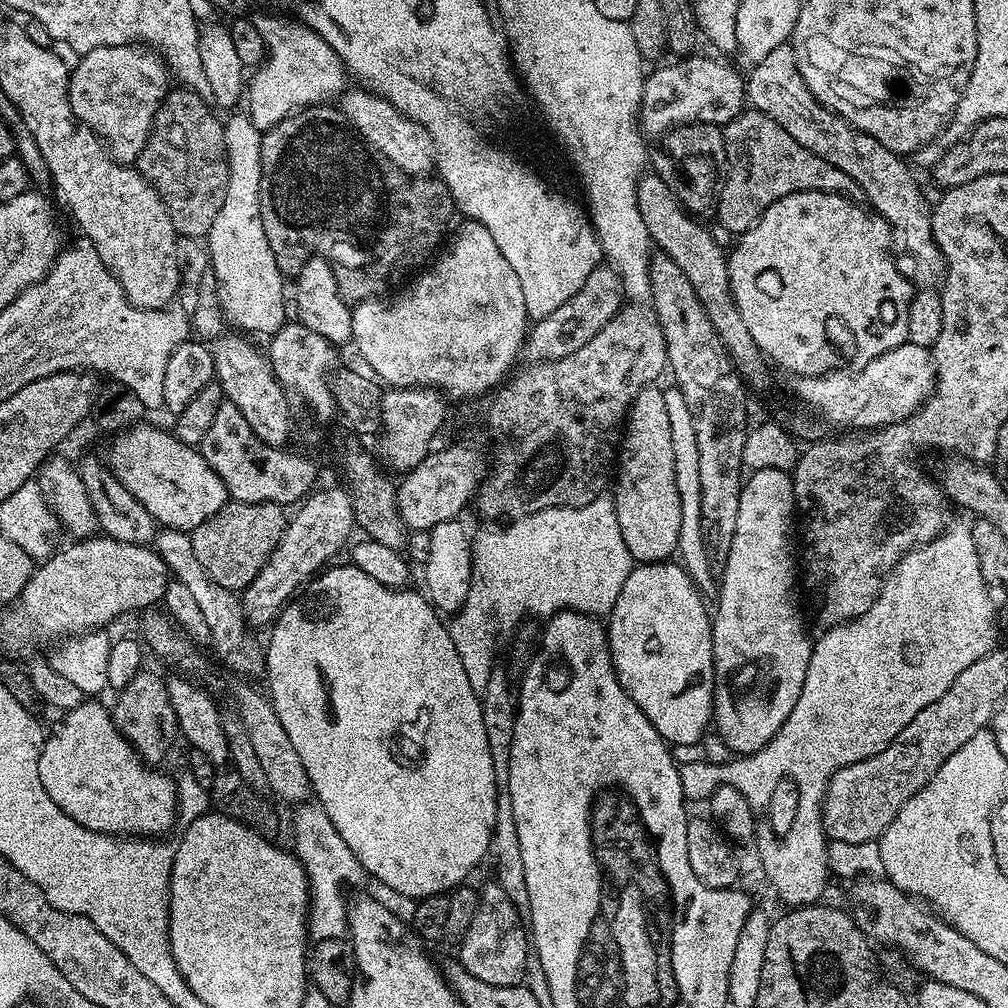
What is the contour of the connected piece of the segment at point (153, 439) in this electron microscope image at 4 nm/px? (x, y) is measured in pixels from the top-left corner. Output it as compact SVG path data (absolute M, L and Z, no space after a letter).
M141 422L111 437L106 463L112 473L146 506L157 525L192 533L206 518L218 514L230 497L222 478L210 470L206 458L193 445L184 444L171 431L163 432L149 422Z

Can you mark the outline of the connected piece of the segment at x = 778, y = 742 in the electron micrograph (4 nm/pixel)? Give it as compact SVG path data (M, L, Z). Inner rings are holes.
M945 527L938 539L930 541L929 544L921 544L919 548L914 549L913 552L907 552L902 557L898 566L885 580L874 606L870 606L870 610L866 614L862 614L845 624L827 629L823 633L824 637L813 643L810 666L806 670L806 682L802 682L802 694L798 698L798 702L794 702L794 710L790 710L790 718L786 718L786 722L782 722L778 734L774 734L774 738L770 742L766 742L766 746L762 750L733 758L727 764L711 764L709 760L697 758L697 760L690 761L689 764L681 763L679 765L682 794L685 801L707 801L714 794L716 788L725 784L734 790L738 790L738 794L745 796L749 802L756 802L757 807L760 806L759 809L766 810L769 806L770 794L774 794L774 786L778 781L787 778L793 780L798 786L798 814L794 817L794 824L808 824L808 828L812 828L812 832L824 832L822 809L832 775L848 764L862 762L866 758L886 750L886 746L890 746L890 742L894 742L894 738L911 722L914 714L918 714L918 710L926 710L930 700L942 698L942 694L946 694L946 690L950 690L954 678L958 678L958 674L962 674L962 670L966 670L966 666L970 666L970 662L978 662L978 658L988 655L997 647L996 608L992 605L993 593L982 578L982 570L978 566L978 550L974 550L974 538L967 527L952 527Z

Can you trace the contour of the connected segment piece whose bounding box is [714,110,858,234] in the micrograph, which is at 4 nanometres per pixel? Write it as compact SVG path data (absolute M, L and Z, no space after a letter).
M745 110L723 125L722 131L728 171L714 204L719 227L734 234L749 232L762 213L778 202L778 198L786 198L786 194L836 192L849 198L857 195L858 189L850 174L842 174L838 166L830 166L826 158L818 158L818 154L806 150L806 146L794 142L794 138L766 114Z

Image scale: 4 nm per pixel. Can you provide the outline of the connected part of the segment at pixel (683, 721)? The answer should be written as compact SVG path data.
M661 562L658 564L640 564L633 567L626 582L622 585L621 593L618 594L617 600L613 604L611 612L606 617L606 631L608 634L608 649L612 655L612 665L616 671L616 677L621 686L626 690L626 694L630 694L630 698L642 710L642 714L646 714L646 718L650 718L650 722L654 726L654 730L658 730L658 734L662 739L668 741L669 745L676 744L696 744L699 745L704 739L704 733L709 731L712 724L712 703L714 702L714 694L716 693L717 678L716 667L714 666L714 654L712 653L712 616L710 608L704 605L705 597L702 595L696 583L690 578L690 574L679 562Z

